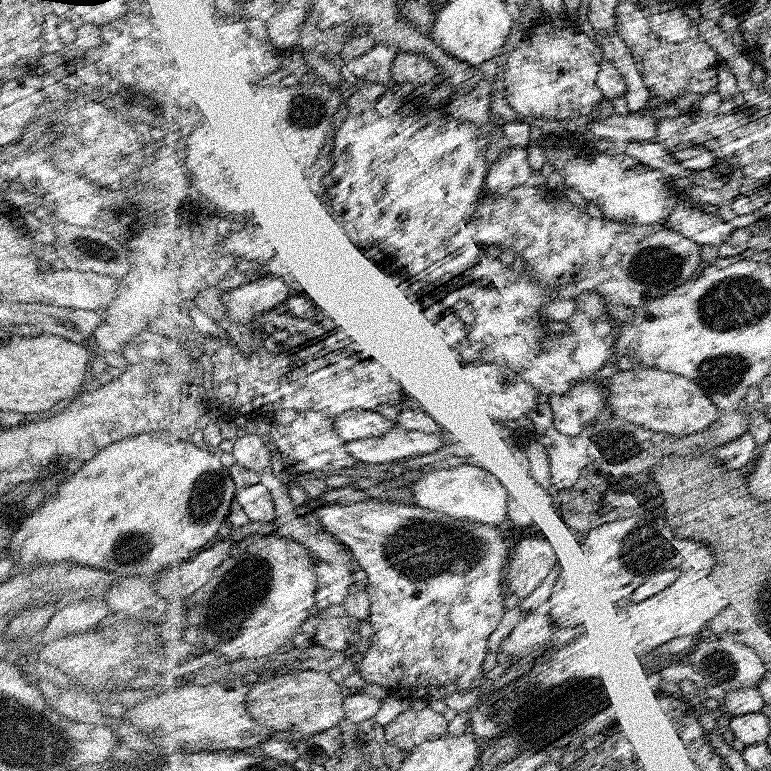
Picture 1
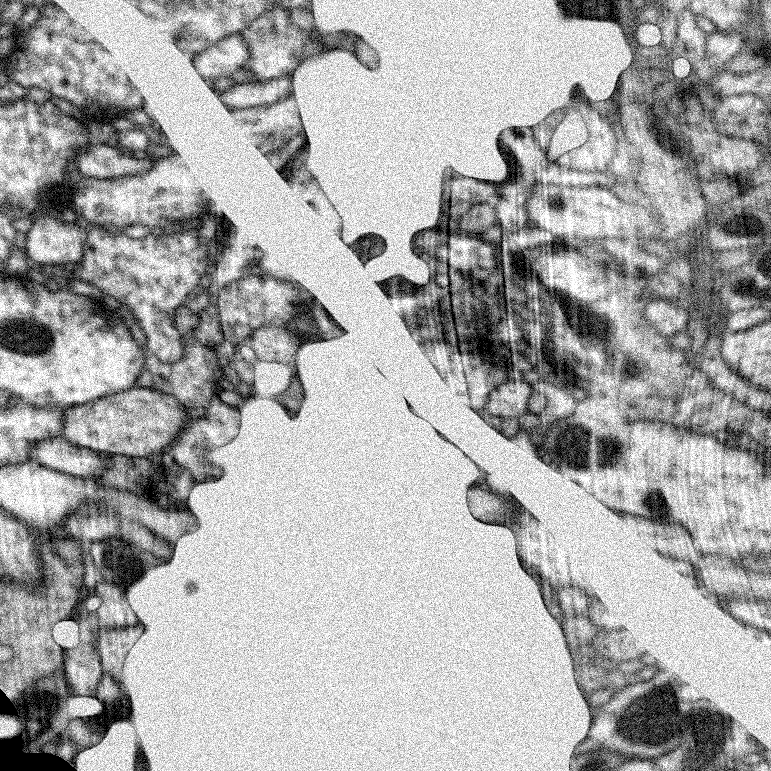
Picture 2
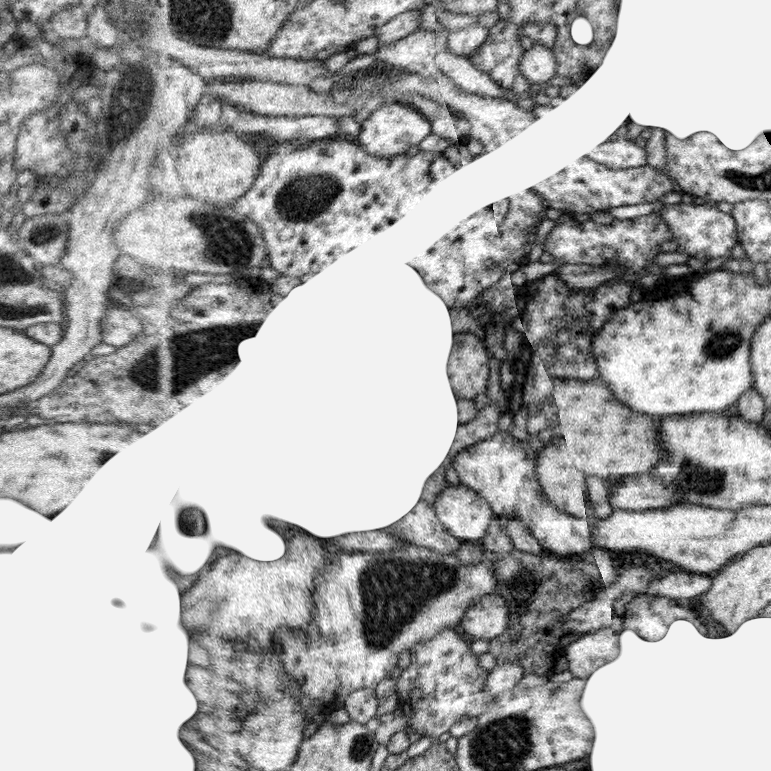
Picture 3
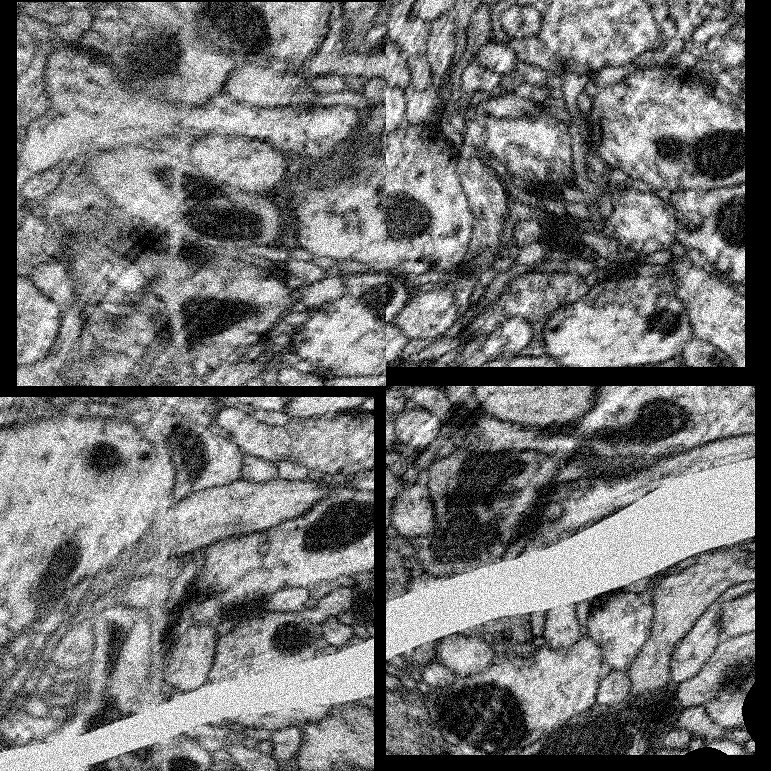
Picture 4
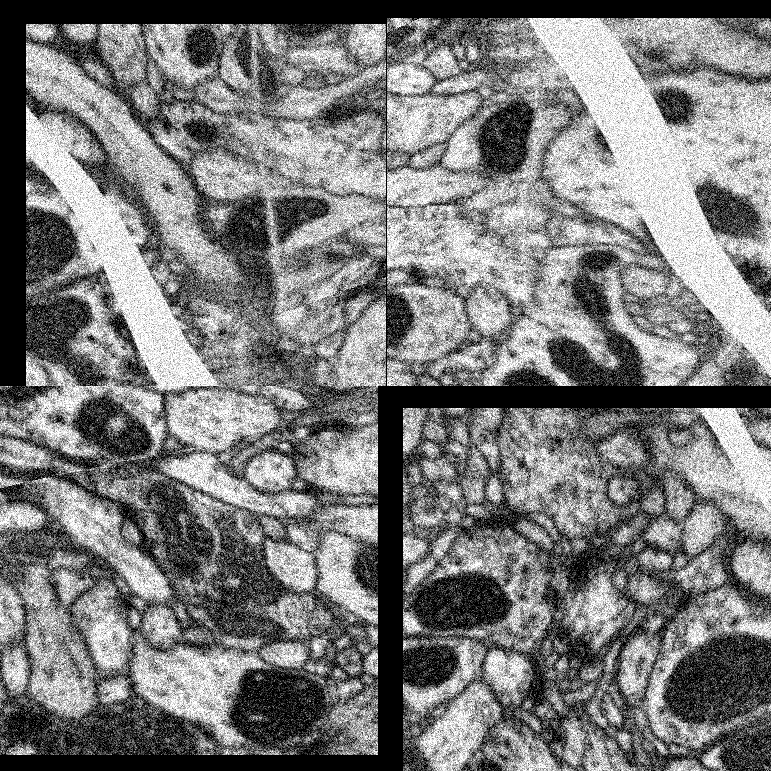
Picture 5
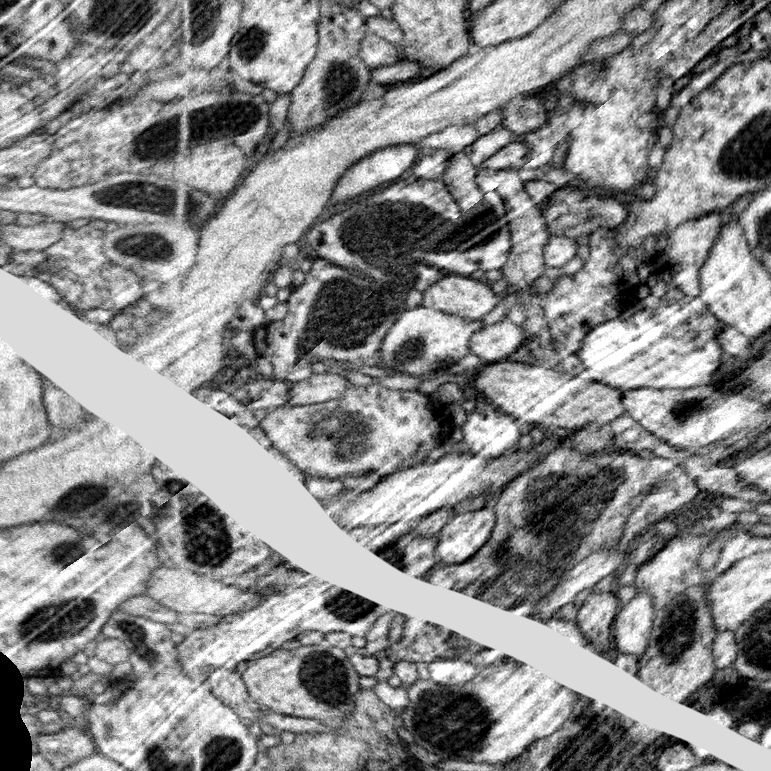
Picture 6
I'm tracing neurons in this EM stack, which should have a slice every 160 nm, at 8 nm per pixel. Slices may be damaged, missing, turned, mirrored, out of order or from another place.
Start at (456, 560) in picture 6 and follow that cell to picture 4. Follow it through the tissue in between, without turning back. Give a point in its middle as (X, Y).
(415, 514)

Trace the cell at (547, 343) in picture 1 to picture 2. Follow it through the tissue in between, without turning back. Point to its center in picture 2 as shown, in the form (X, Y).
(191, 382)

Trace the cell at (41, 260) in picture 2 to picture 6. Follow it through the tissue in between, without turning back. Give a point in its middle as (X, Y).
(684, 252)

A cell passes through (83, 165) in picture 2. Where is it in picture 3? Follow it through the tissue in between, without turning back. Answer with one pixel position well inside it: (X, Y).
(622, 153)

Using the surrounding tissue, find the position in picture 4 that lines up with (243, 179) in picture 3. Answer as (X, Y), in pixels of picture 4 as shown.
(272, 169)

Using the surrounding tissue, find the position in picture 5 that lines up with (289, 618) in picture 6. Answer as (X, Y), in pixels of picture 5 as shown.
(415, 252)

